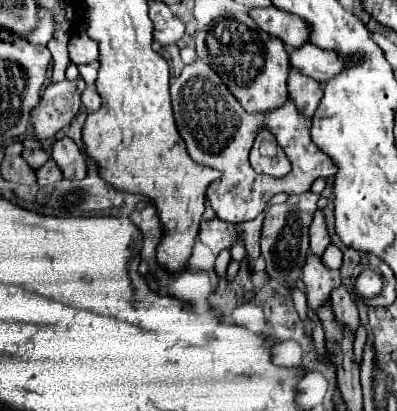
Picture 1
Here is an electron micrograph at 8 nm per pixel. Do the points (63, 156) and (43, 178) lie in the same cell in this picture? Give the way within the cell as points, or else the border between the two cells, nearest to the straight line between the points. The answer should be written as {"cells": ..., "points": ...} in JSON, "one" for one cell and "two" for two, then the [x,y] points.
{"cells":"two","points":[[51,157],[54,159],[54,162],[56,162],[56,164],[60,167],[60,170],[63,174],[63,179]]}

